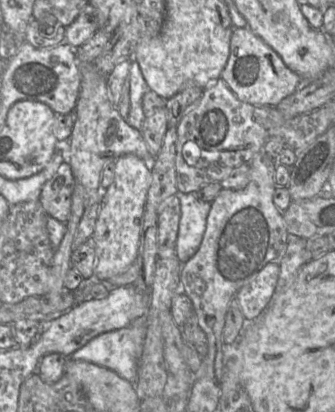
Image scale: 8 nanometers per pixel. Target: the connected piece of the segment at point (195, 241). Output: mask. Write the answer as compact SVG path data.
M177 193L181 217L175 251L184 264L198 251L202 242L212 202L200 200L195 193Z

